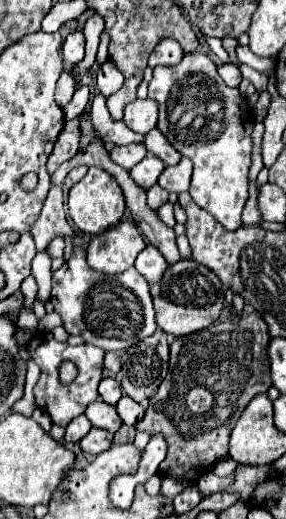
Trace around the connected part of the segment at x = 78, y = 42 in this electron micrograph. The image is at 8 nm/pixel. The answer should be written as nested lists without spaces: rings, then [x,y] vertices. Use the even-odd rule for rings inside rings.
[[[73,32],[65,38],[63,42],[63,62],[67,66],[73,66],[83,60],[83,46],[85,46],[85,36],[83,32]]]

